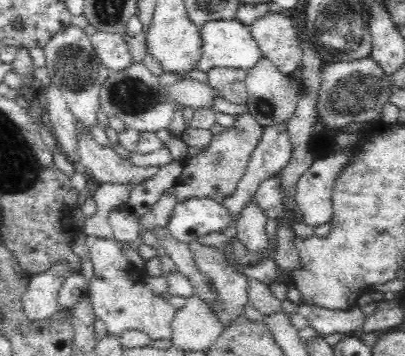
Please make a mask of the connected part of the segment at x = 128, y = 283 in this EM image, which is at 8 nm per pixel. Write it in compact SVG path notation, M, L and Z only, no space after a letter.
M87 236L86 246L89 248L90 260L81 258L82 274L88 280L86 290L93 299L96 340L100 340L107 333L120 337L127 330L145 332L151 340L169 339L170 323L177 310L167 300L156 298L150 290L140 286L138 265L132 264L110 240Z

